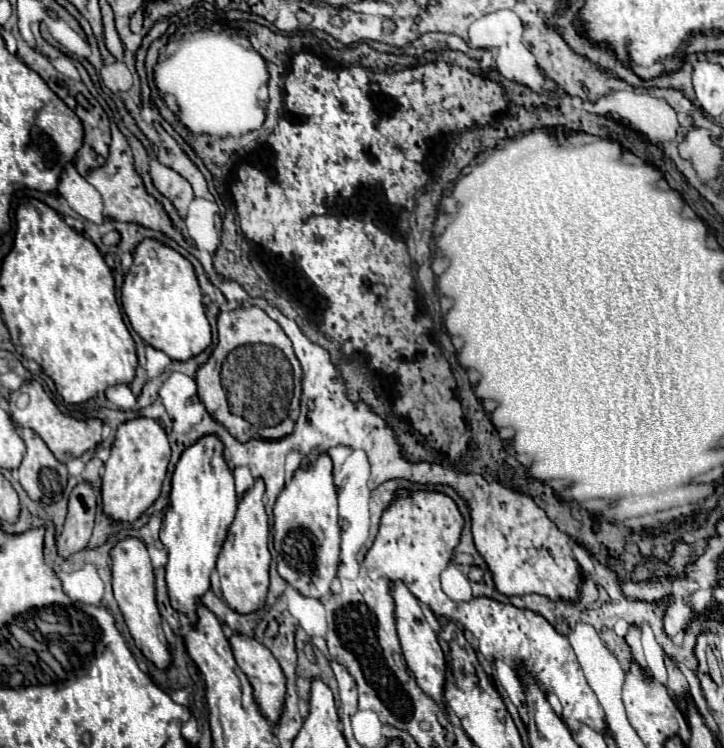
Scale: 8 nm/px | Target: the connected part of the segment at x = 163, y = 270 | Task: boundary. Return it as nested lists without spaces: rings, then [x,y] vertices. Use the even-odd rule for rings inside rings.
[[[143,239],[135,253],[133,253],[133,265],[129,273],[125,275],[123,287],[121,287],[121,303],[123,309],[133,325],[133,329],[139,333],[139,337],[149,343],[155,349],[165,351],[171,359],[177,361],[187,361],[193,355],[199,355],[205,347],[211,345],[211,327],[205,317],[205,307],[203,307],[203,293],[195,277],[193,265],[179,255],[175,249],[169,245],[157,241],[157,239]]]

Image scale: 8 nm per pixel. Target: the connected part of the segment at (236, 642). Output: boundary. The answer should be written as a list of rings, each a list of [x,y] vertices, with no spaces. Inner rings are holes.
[[[233,633],[229,641],[239,669],[249,677],[249,683],[255,691],[255,701],[263,709],[263,715],[275,725],[275,717],[279,717],[279,709],[283,709],[285,689],[279,663],[255,637]]]

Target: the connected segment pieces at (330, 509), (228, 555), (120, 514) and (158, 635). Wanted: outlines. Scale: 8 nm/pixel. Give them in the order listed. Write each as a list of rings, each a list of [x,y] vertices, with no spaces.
[[[321,453],[311,465],[293,473],[275,501],[273,515],[273,547],[277,551],[279,575],[307,597],[327,597],[337,573],[341,543],[337,487],[333,483],[333,463],[327,453]]]
[[[257,477],[253,487],[239,497],[235,519],[229,527],[227,539],[217,557],[217,571],[221,577],[223,599],[239,613],[257,611],[265,601],[265,593],[269,587],[269,563],[271,563],[271,553],[267,547],[269,521],[265,515],[263,497],[265,497],[265,483],[261,477]]]
[[[137,417],[119,425],[111,447],[111,457],[107,459],[103,473],[103,511],[115,521],[135,521],[159,497],[163,479],[167,475],[169,457],[171,447],[167,433],[155,419]]]
[[[125,537],[111,549],[111,571],[113,571],[113,593],[115,599],[123,611],[125,623],[137,643],[137,647],[143,651],[143,655],[153,661],[159,669],[169,665],[169,647],[165,633],[161,629],[161,617],[155,603],[155,577],[149,553],[145,549],[145,543],[135,537]]]

